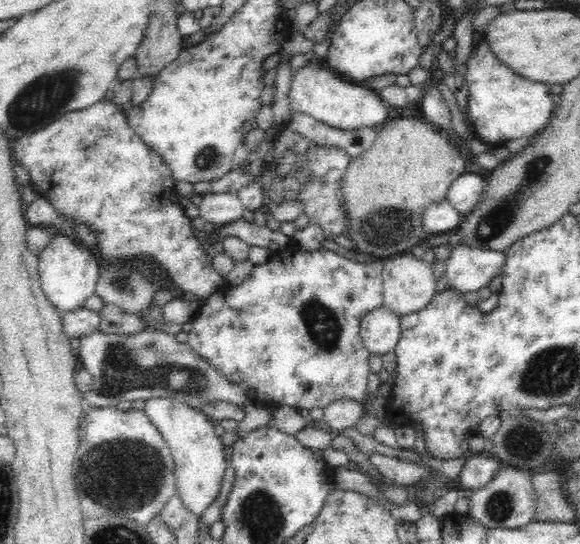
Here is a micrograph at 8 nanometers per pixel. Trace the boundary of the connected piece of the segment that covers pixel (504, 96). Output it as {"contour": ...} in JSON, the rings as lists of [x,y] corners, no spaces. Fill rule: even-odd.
{"contour":[[[486,41],[471,51],[466,64],[468,72],[465,80],[469,91],[466,107],[474,139],[489,148],[520,138],[530,141],[547,127],[555,109],[550,85],[517,76],[496,59]]]}

